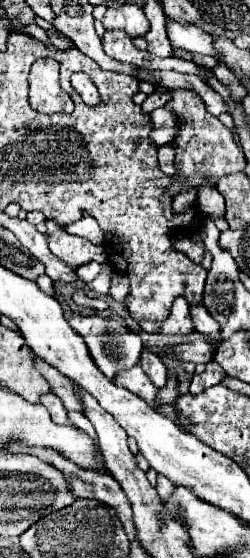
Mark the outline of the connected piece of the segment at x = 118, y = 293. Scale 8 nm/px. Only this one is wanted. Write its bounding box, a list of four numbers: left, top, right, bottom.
[109,273,129,302]

